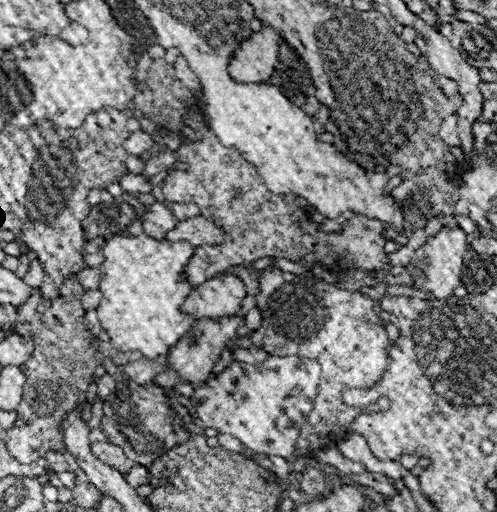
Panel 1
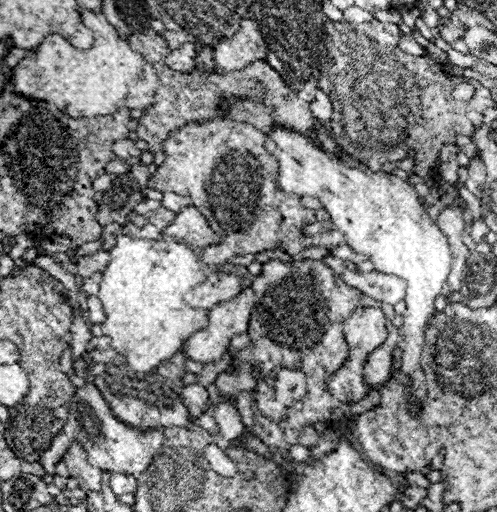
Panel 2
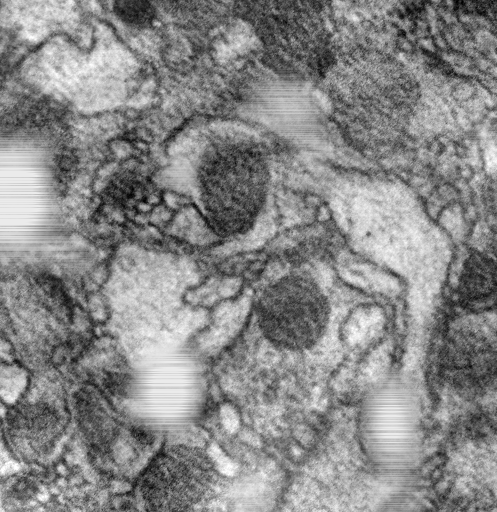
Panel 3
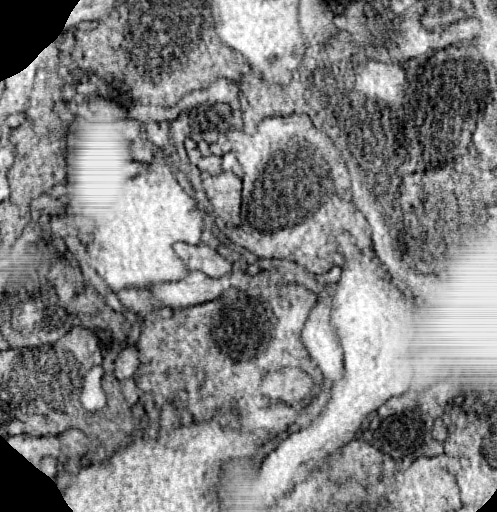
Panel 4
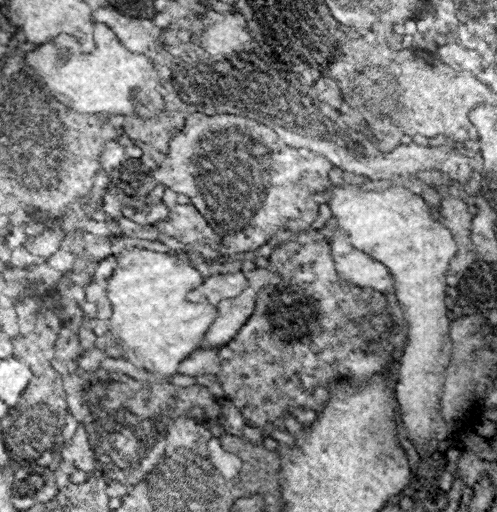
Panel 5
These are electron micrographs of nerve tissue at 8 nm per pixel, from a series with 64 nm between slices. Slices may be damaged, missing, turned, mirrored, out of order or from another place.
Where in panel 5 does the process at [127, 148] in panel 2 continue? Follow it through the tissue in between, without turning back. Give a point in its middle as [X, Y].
[112, 155]

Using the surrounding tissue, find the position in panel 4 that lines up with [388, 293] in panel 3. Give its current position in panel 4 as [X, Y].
[327, 377]

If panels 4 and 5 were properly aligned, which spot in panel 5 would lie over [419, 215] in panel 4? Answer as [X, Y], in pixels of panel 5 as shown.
[347, 111]

